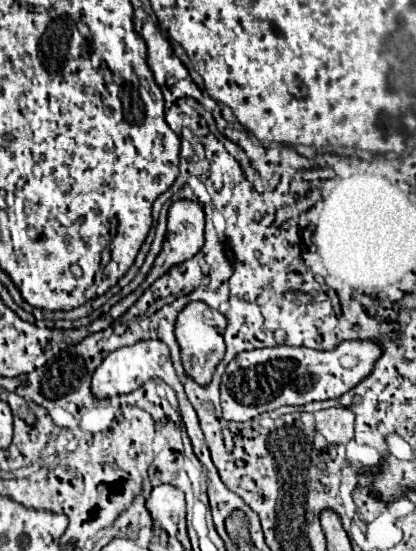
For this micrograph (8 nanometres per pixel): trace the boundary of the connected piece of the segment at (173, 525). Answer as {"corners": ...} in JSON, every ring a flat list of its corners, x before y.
{"corners":[[159,484,151,490,147,498,147,510,155,524,159,524,165,532,187,532,185,528,185,494,171,486]]}

